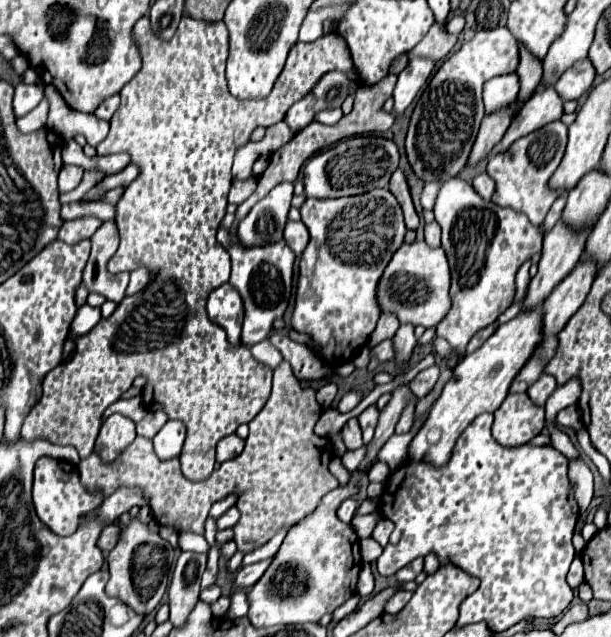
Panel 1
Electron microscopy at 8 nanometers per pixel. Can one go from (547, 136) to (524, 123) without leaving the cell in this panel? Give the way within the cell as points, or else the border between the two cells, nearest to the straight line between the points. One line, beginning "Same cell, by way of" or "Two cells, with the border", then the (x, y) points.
Two cells, with the border (487, 158), (506, 153), (518, 139), (537, 131), (539, 128), (544, 127), (544, 125), (548, 125), (548, 123), (560, 120)

